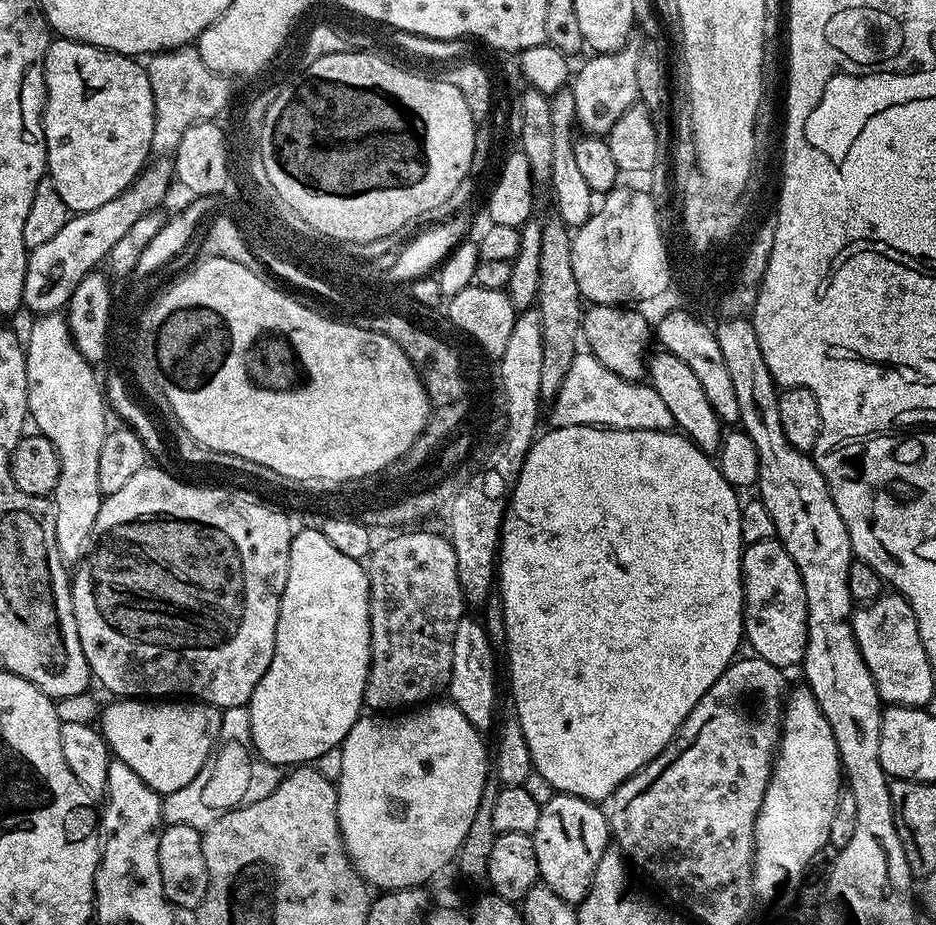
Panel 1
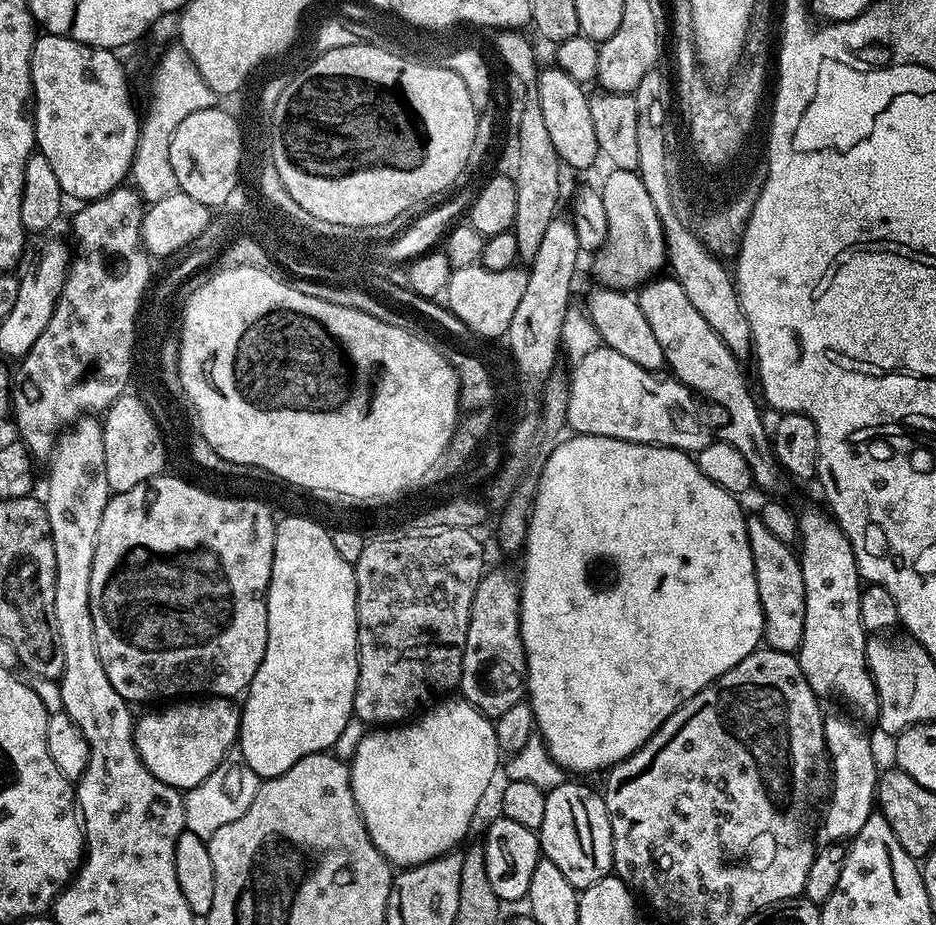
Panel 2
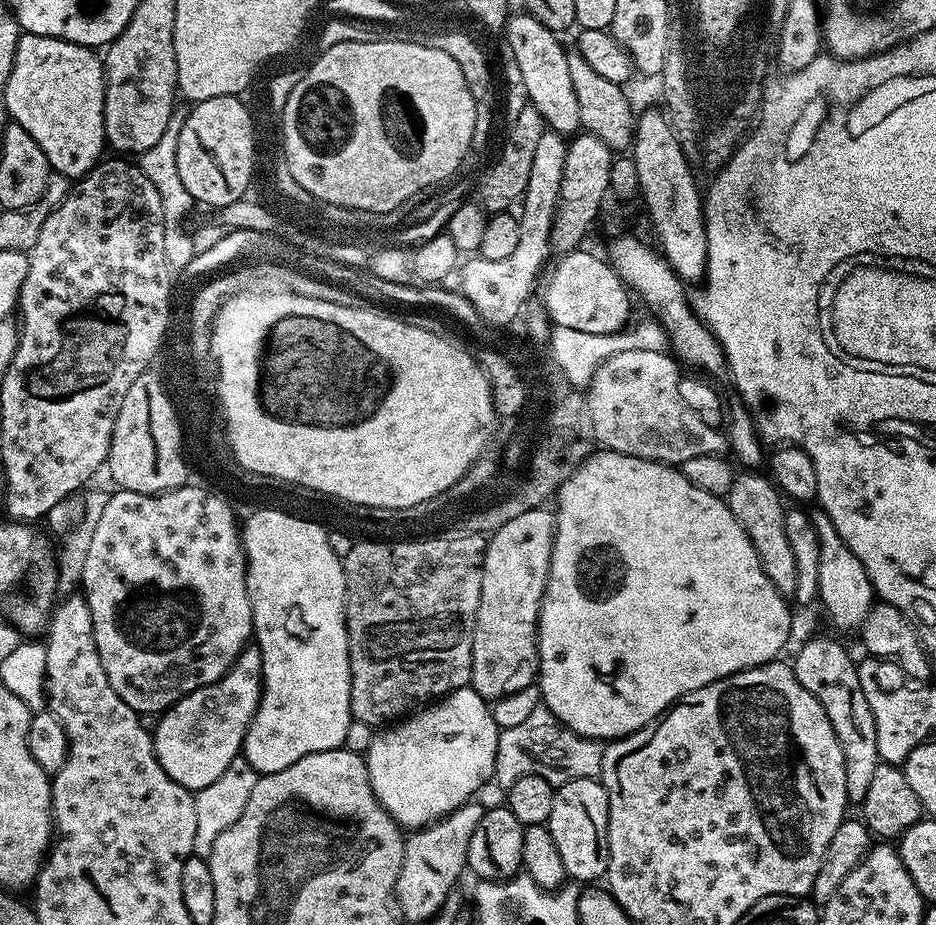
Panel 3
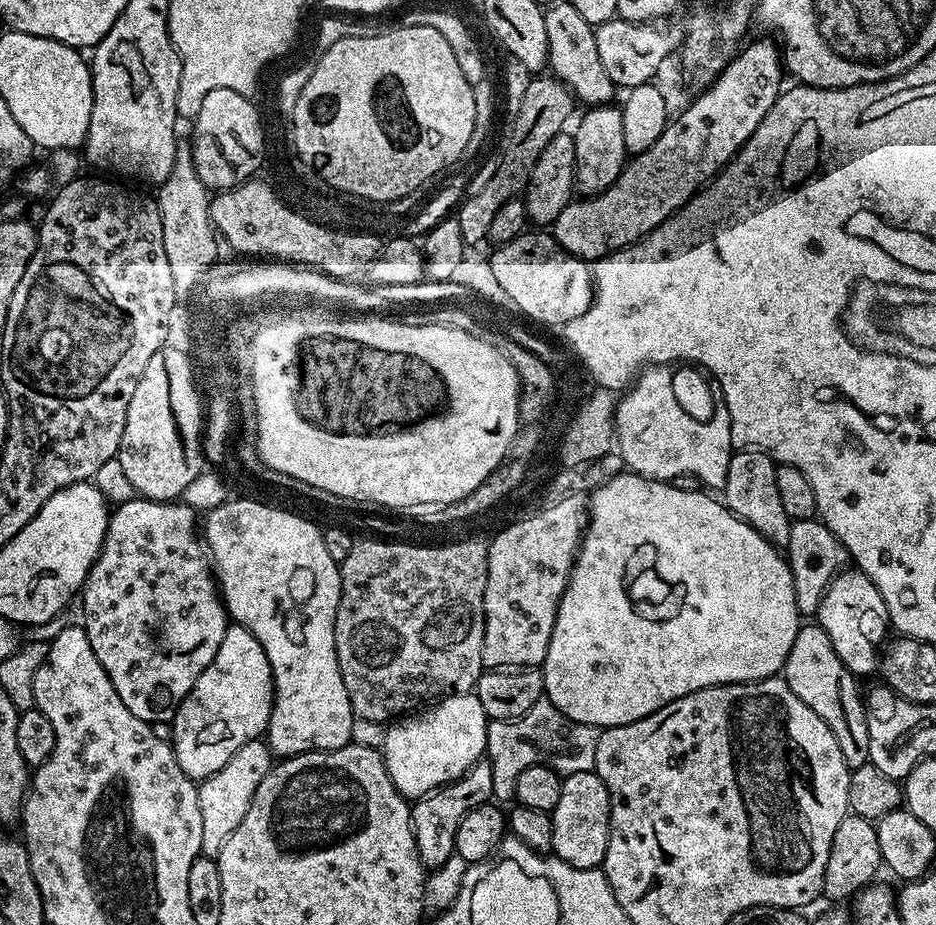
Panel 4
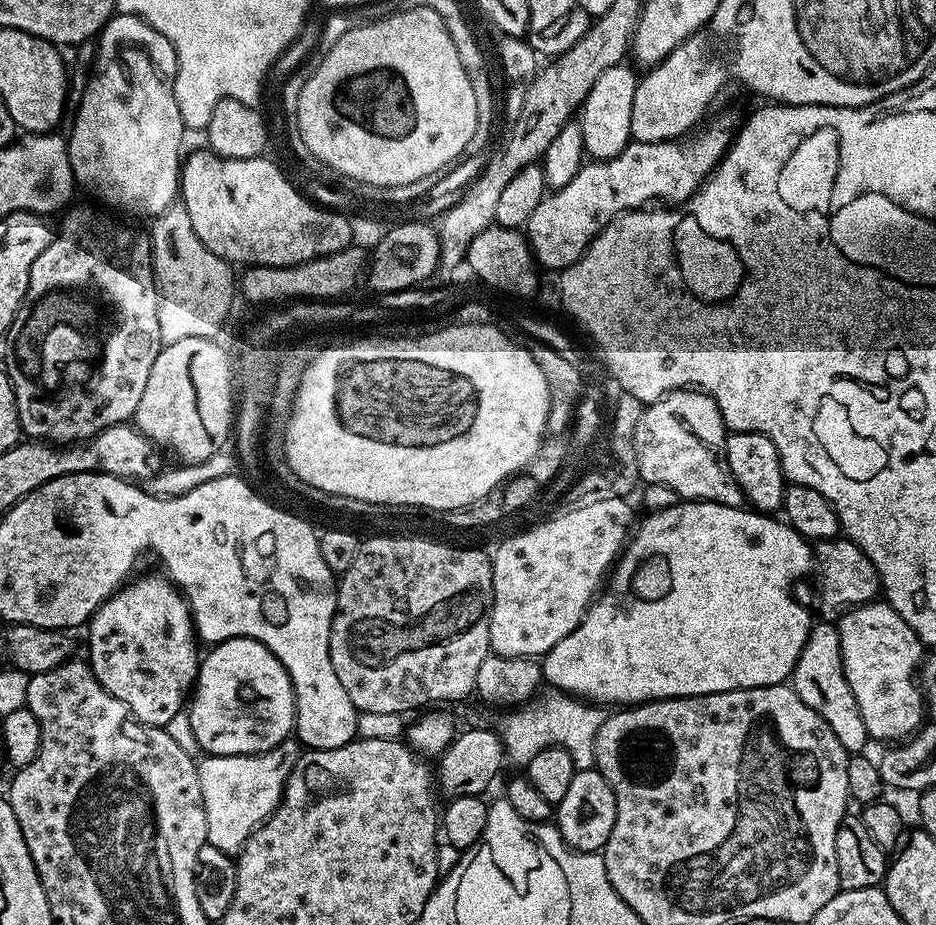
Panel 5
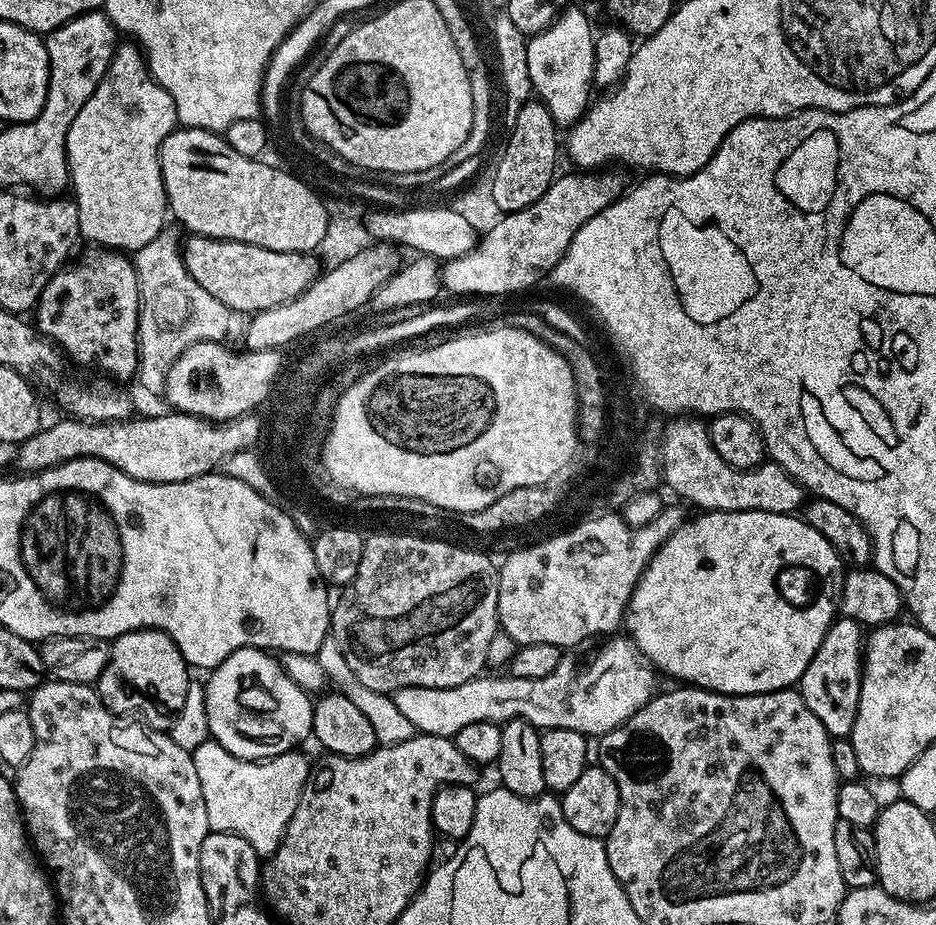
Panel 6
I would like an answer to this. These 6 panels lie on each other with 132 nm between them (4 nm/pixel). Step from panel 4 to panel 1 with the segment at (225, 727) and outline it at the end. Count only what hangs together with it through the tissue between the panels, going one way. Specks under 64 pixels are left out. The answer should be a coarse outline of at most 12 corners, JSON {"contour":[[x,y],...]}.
{"contour":[[116,698],[98,727],[161,794],[194,782],[221,709]]}

